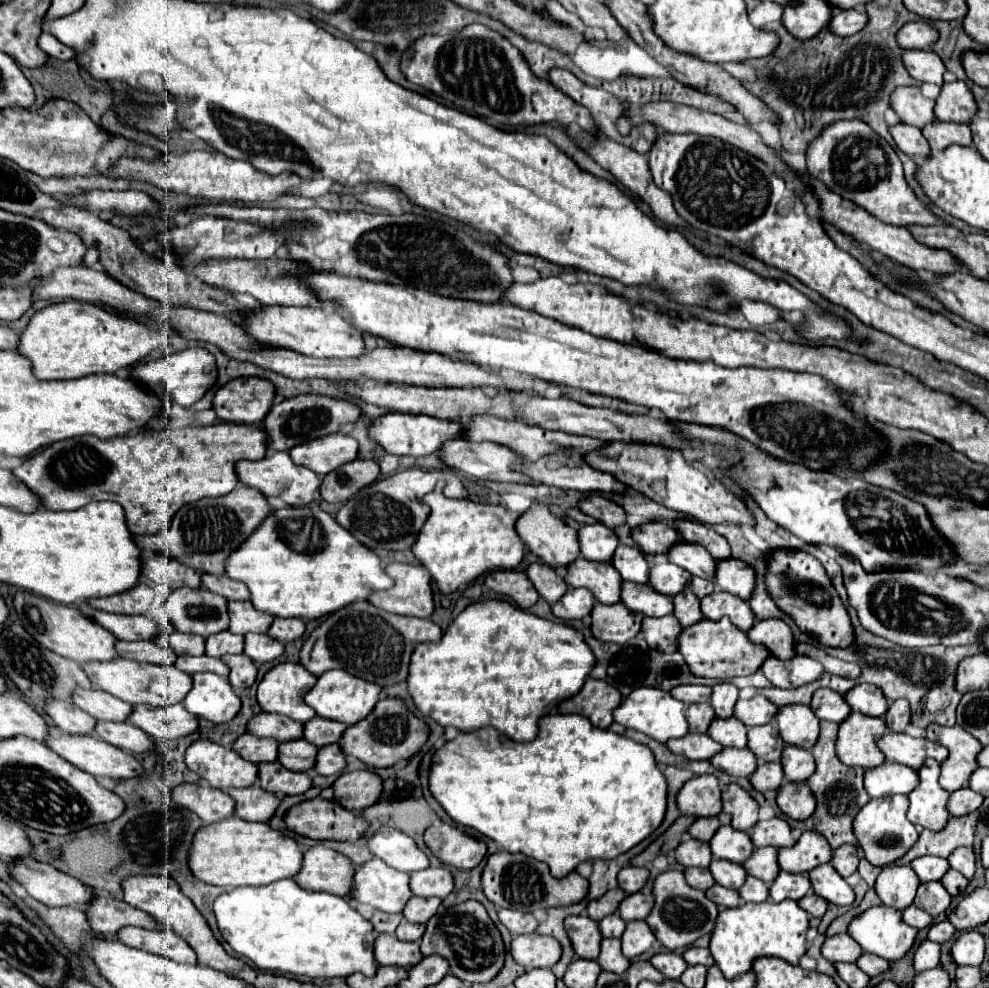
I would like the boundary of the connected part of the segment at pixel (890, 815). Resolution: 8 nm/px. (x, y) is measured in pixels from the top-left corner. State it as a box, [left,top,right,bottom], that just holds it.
[853,794,917,866]

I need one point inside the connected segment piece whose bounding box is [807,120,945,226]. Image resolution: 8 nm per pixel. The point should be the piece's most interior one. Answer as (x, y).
(849, 157)

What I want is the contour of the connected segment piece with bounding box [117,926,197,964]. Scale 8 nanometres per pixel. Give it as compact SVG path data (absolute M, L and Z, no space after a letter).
M125 926L117 932L117 940L121 940L127 946L133 946L133 948L161 954L175 962L189 962L189 964L197 962L197 956L191 950L191 946L169 928L167 930L165 928L163 930L147 930L147 928Z

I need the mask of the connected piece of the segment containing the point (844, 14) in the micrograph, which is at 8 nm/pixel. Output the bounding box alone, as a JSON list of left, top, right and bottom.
[829,10,867,36]

